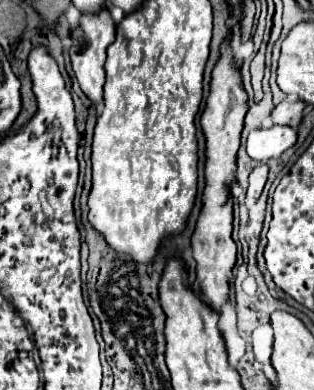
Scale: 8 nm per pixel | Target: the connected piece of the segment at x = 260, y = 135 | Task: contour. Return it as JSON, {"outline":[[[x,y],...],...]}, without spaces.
{"outline":[[[272,126],[268,130],[252,130],[246,140],[246,152],[252,160],[268,162],[296,144],[296,130],[290,126]]]}

